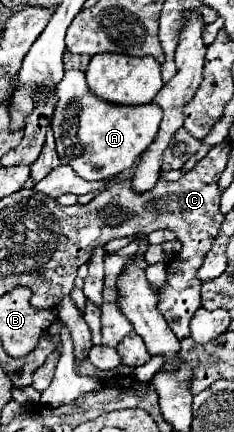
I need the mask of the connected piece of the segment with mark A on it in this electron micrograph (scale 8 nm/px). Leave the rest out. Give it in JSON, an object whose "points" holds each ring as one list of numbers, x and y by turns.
{"points":[[81,70,65,72,57,84,57,96,59,102,51,122,57,154,61,162,79,172,83,180,105,180,131,168,159,130,161,110,157,104,119,106,99,100,89,90]]}

